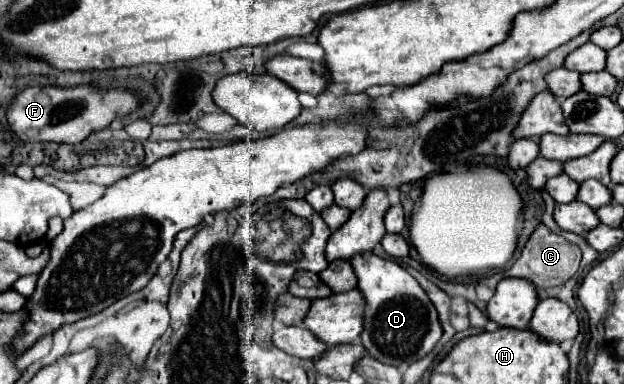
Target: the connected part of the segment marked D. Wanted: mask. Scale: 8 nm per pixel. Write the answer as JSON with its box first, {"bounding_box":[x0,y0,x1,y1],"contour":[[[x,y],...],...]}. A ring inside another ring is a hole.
{"bounding_box":[350,252,442,368],"contour":[[[364,252],[352,256],[350,262],[358,276],[358,290],[366,300],[364,332],[360,334],[366,352],[380,362],[398,368],[424,358],[440,340],[442,326],[438,312],[432,302],[428,302],[428,294],[424,294],[422,286],[396,260]]]}

